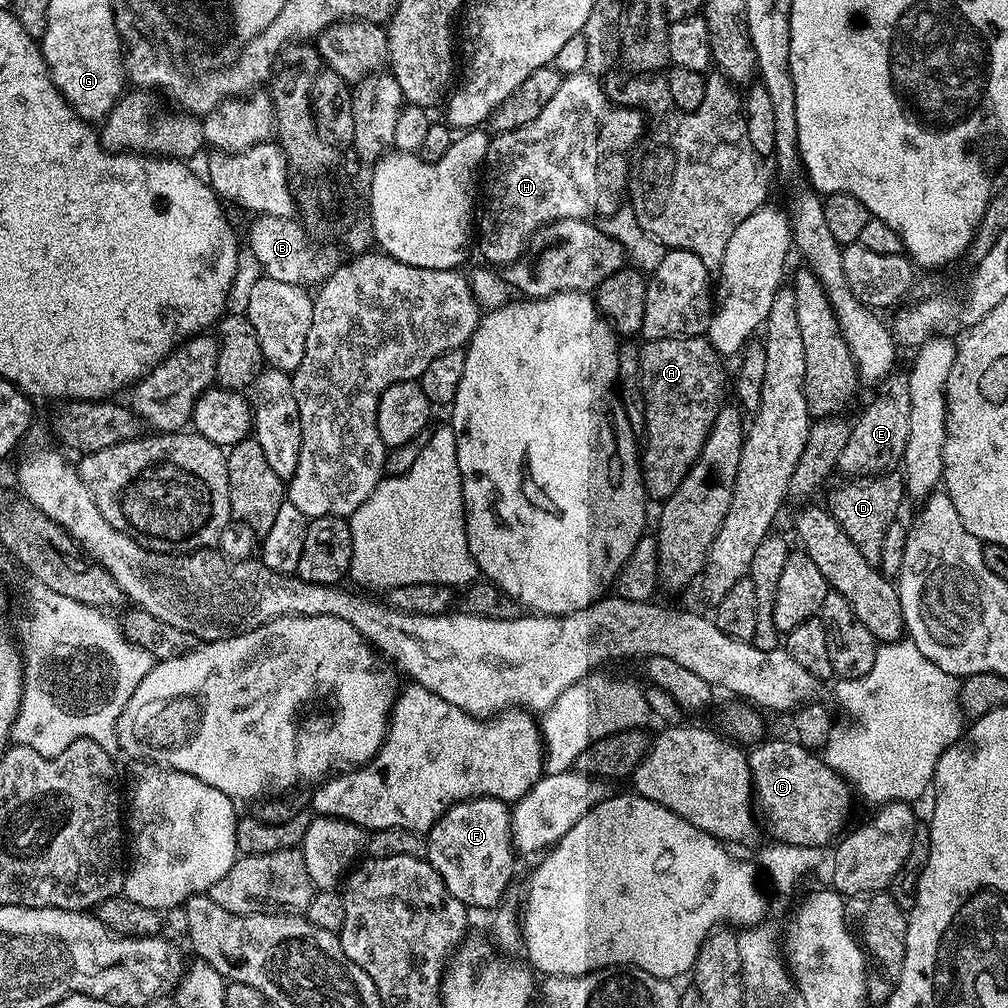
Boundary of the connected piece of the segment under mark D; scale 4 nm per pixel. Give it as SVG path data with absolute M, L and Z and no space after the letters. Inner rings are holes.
M893 470L883 476L862 476L858 482L844 482L828 496L826 501L832 517L846 530L850 542L862 550L868 560L876 562L880 559L880 547L884 537L884 529L890 526L901 515L900 503L906 500L906 489L903 475Z

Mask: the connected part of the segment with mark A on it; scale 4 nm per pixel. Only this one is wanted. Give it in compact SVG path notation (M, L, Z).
M676 336L673 340L649 340L641 347L640 385L646 398L646 430L642 434L642 471L644 473L644 487L649 497L660 496L659 498L667 498L670 494L674 494L674 490L680 485L682 478L698 458L698 454L708 437L708 431L712 429L714 418L718 414L722 401L725 399L724 372L720 369L719 362L721 363L717 352L714 351L712 344L704 336Z

